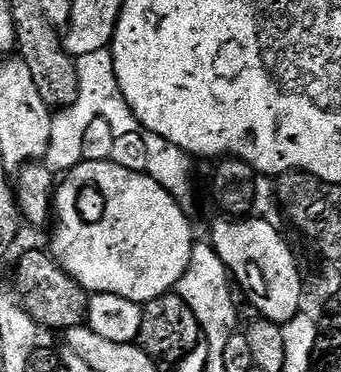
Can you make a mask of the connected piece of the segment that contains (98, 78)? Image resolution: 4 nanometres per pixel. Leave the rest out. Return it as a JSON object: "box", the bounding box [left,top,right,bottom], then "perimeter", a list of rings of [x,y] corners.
{"box":[44,50,142,175],"perimeter":[[[112,50],[99,53],[87,53],[76,56],[77,76],[79,77],[79,93],[69,107],[60,108],[54,115],[51,127],[51,139],[48,142],[44,165],[54,175],[66,174],[83,161],[83,137],[91,119],[103,117],[110,122],[116,136],[135,133],[142,130],[141,122],[131,113],[123,93],[119,89],[119,81],[115,77]]]}

